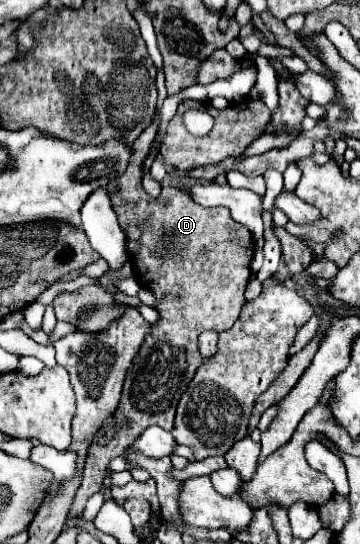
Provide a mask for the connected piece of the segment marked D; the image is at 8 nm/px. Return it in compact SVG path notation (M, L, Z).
M154 119L154 125L150 125L130 145L132 155L130 155L126 173L122 173L114 181L110 181L106 185L106 191L108 191L112 209L118 215L118 223L120 223L122 231L126 233L128 253L130 253L130 263L132 263L134 275L144 287L148 287L154 293L154 297L156 297L154 309L158 311L160 321L150 325L150 333L146 335L138 355L132 361L132 367L126 373L122 399L118 403L118 409L114 411L114 415L110 419L106 419L102 423L102 429L100 429L102 433L106 433L112 427L116 427L118 431L108 441L108 445L94 443L90 447L90 455L88 455L88 461L86 461L86 467L84 467L82 485L80 485L78 493L76 493L70 517L80 515L84 511L84 505L90 499L90 495L100 491L102 479L106 475L108 461L114 459L114 457L120 457L124 453L124 449L130 447L142 435L142 431L146 427L158 425L158 427L162 427L166 431L170 431L174 427L176 405L178 405L182 393L186 391L188 383L192 381L196 369L202 365L202 357L200 357L200 351L198 351L198 335L206 330L214 330L220 333L232 329L232 325L238 319L238 313L240 313L242 305L246 303L244 289L246 289L246 283L250 279L248 265L250 265L250 261L254 257L254 249L256 249L250 229L244 227L242 223L236 223L230 217L230 211L226 207L206 209L206 207L194 203L190 197L186 197L186 193L182 193L180 189L162 189L158 199L150 197L142 187L142 171L144 171L144 159L150 153L154 135L156 135L156 119Z

